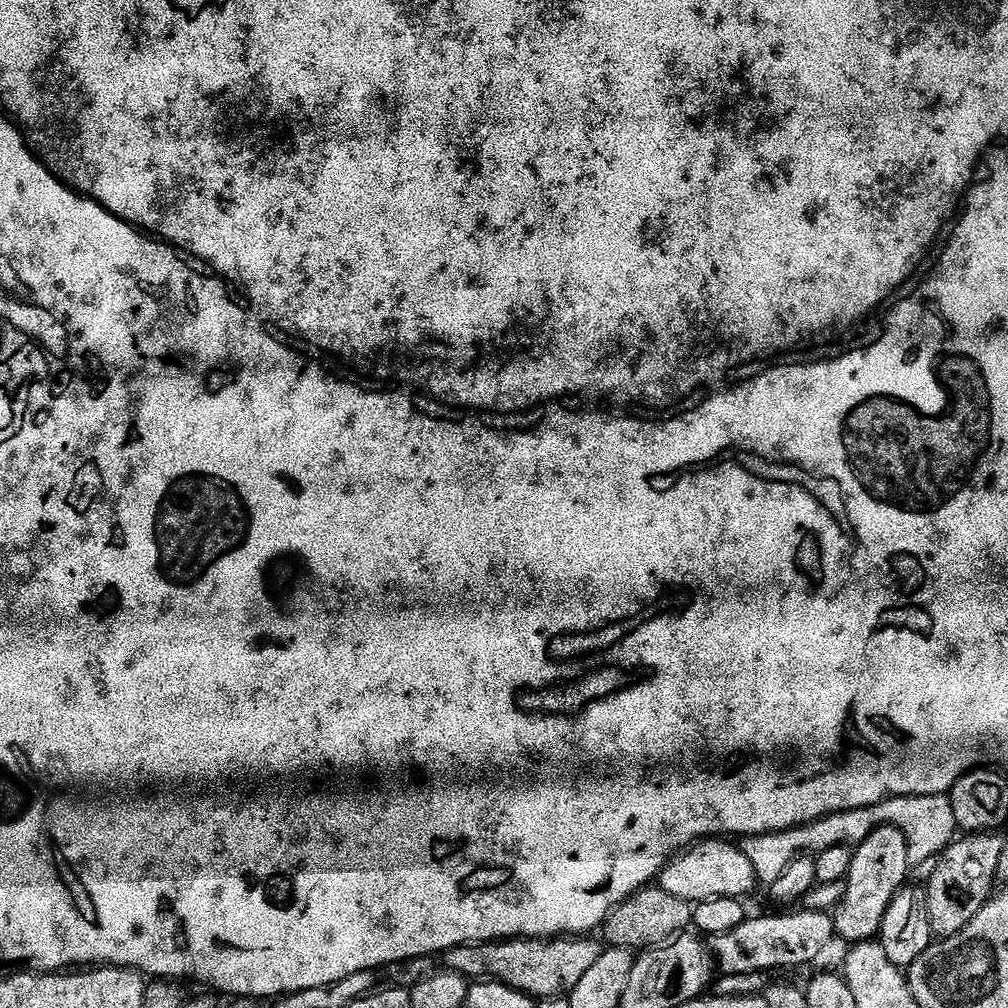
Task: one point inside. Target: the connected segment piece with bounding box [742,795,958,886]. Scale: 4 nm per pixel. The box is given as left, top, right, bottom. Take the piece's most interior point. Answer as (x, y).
(928, 821)

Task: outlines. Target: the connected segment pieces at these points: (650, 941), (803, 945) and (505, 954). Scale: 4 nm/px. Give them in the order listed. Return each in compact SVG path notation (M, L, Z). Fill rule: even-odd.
M645 886L633 896L626 897L615 910L610 913L608 919L602 925L603 939L614 948L631 948L633 950L643 950L655 948L662 944L667 944L669 940L687 933L693 927L692 923L693 905L682 898L674 898L674 894L666 894L659 886Z
M827 911L784 912L781 916L745 918L742 926L711 937L710 951L715 967L725 976L734 974L769 973L774 968L800 967L816 960L836 936L833 917Z
M591 935L565 936L563 938L513 938L482 944L459 944L443 953L443 967L469 978L487 978L505 984L535 998L552 1000L572 991L590 966L598 962L605 945Z

